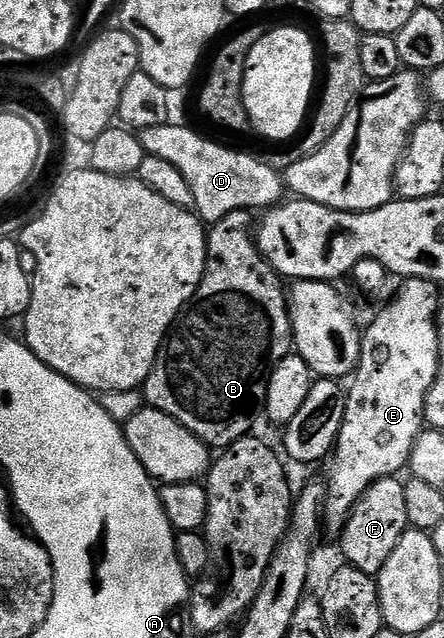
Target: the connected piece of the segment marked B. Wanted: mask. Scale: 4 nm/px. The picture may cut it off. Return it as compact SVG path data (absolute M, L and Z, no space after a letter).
M240 209L239 211L231 211L231 215L212 222L205 243L205 278L199 283L199 287L188 305L181 310L181 316L173 322L172 330L163 346L163 355L158 356L157 362L153 364L153 369L150 371L149 377L143 386L144 400L152 408L171 415L171 419L175 419L183 427L187 427L187 431L194 433L203 444L217 451L228 449L240 437L246 436L252 430L249 428L252 427L253 420L256 419L257 413L259 417L259 414L265 407L265 396L267 395L267 387L269 386L270 373L272 373L273 369L284 357L289 356L293 349L291 306L287 300L287 293L283 285L281 289L281 284L283 284L282 278L270 267L269 262L261 256L261 253L257 249L254 233L255 217L254 221L253 217L254 214L250 210Z

